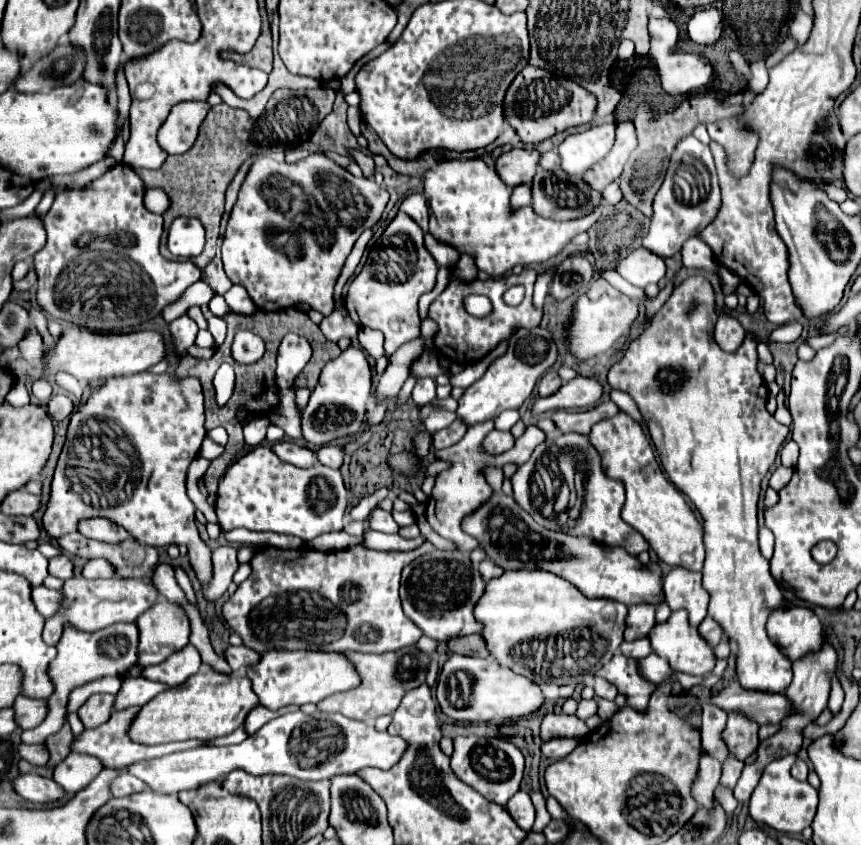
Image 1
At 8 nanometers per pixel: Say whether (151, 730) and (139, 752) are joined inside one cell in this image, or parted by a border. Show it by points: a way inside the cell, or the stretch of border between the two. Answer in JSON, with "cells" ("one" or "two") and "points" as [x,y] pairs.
{"cells":"two","points":[[139,707],[139,712],[134,716],[128,728],[127,735],[132,742],[143,745],[160,745],[190,740],[204,742]]}

